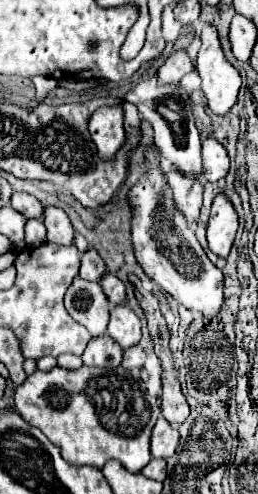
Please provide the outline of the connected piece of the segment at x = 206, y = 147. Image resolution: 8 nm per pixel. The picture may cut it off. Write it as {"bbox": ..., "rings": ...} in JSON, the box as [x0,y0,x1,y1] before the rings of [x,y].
{"bbox":[203,138,229,182],"rings":[[[207,138],[203,142],[203,170],[205,170],[205,178],[209,182],[219,182],[221,178],[227,176],[229,172],[229,156],[227,150],[221,142],[217,142],[215,138]]]}

